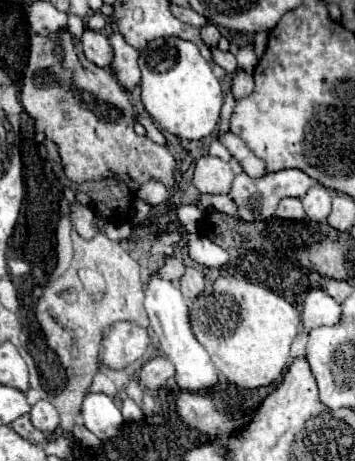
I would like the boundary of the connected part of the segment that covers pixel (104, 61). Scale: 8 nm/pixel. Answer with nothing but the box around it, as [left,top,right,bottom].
[82,29,112,67]

